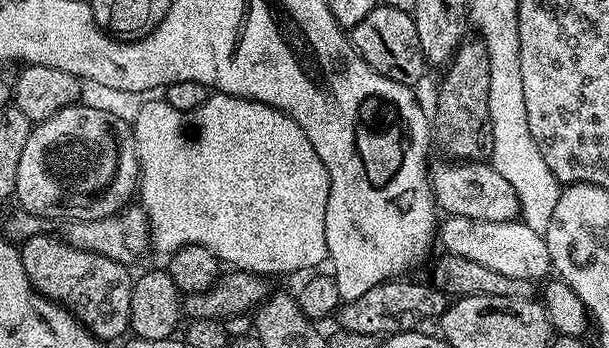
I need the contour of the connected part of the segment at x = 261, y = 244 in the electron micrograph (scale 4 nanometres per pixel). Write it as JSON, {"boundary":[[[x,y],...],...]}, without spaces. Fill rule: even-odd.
{"boundary":[[[210,95],[208,100],[190,112],[175,110],[164,98],[149,100],[137,112],[133,120],[131,139],[137,149],[137,163],[139,165],[139,203],[144,208],[149,219],[149,239],[154,253],[165,252],[172,254],[183,246],[203,246],[217,256],[222,265],[242,272],[256,272],[257,275],[273,278],[276,272],[305,272],[317,270],[321,263],[326,263],[327,250],[327,194],[329,193],[329,175],[327,166],[315,154],[315,146],[307,142],[307,134],[299,130],[299,126],[285,113],[275,110],[266,104],[254,100],[244,100],[238,96]]]}

